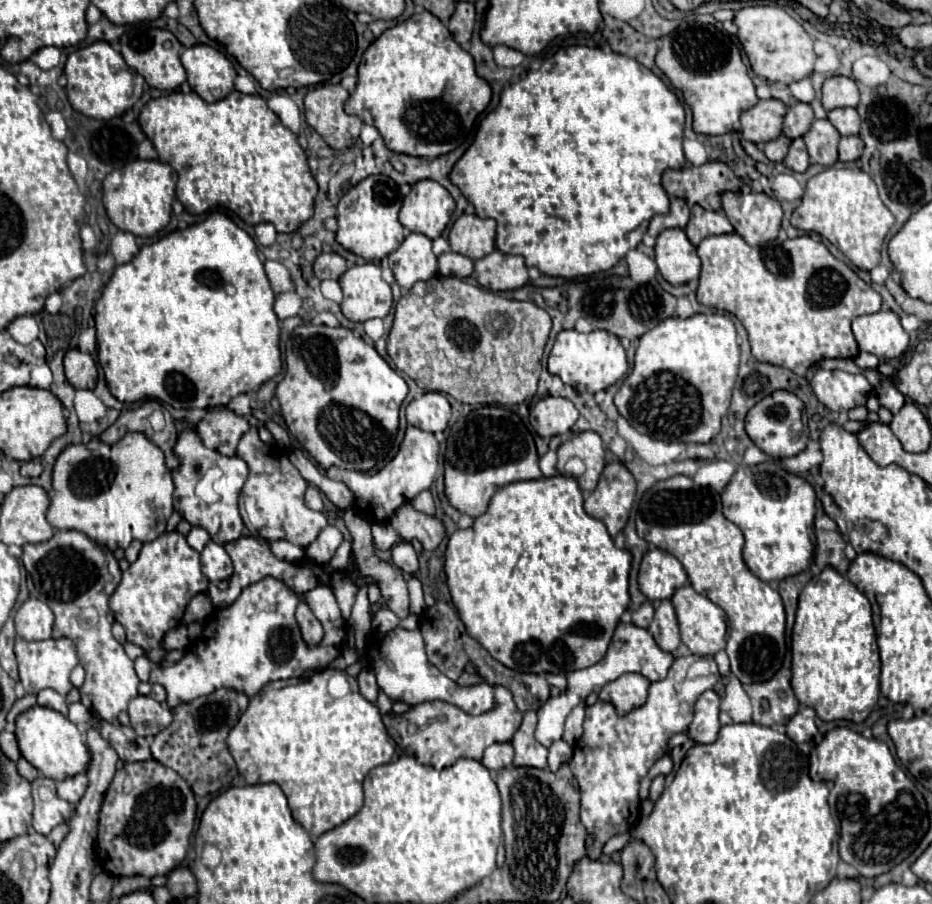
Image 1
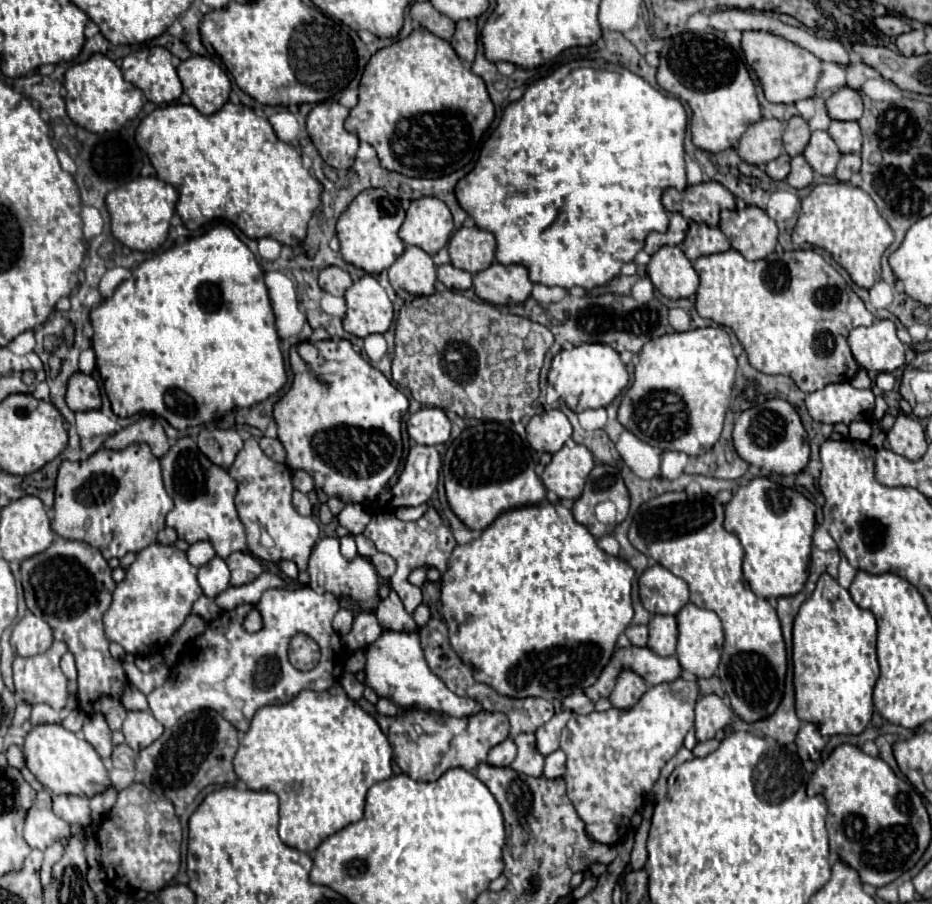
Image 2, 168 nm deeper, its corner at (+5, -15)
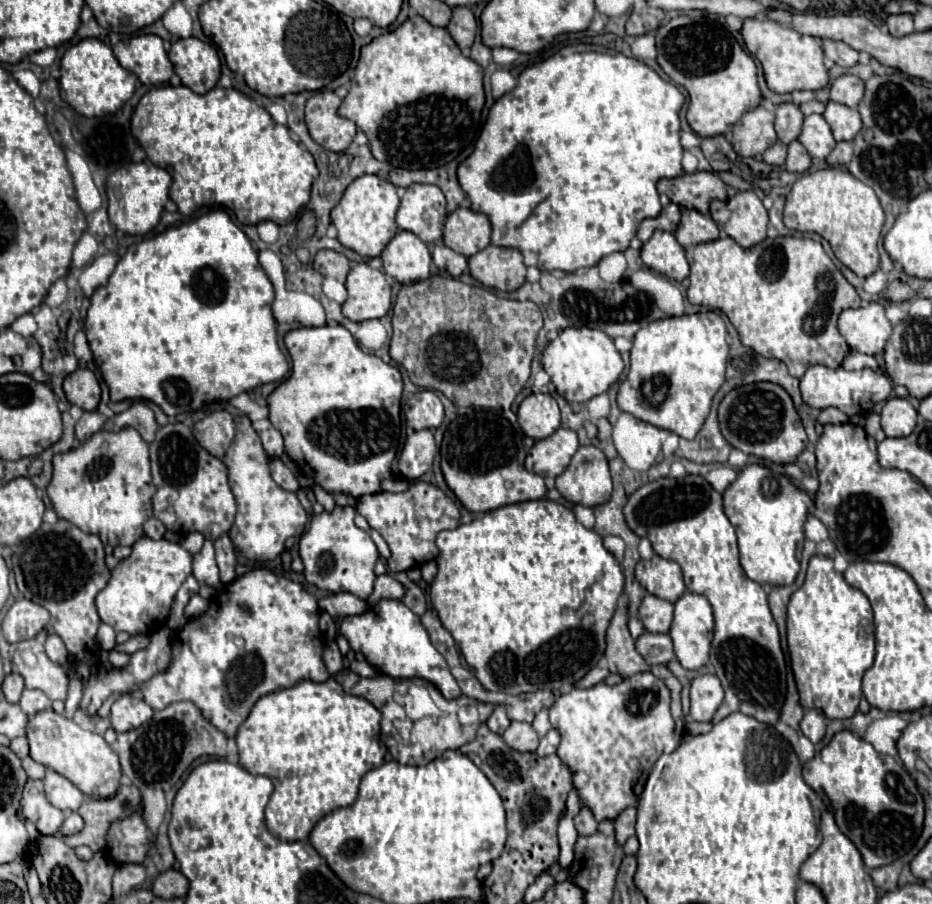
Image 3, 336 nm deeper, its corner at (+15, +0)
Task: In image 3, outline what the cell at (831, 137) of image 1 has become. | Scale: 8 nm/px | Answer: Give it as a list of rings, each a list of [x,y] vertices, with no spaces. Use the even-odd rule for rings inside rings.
[[[810,114],[804,118],[802,134],[798,140],[804,144],[804,148],[812,158],[826,158],[836,146],[832,130],[822,114]]]

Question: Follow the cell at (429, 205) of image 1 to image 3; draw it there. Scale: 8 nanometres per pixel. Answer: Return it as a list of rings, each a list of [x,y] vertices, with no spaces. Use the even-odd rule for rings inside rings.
[[[412,184],[406,188],[396,222],[402,230],[414,232],[426,244],[442,238],[446,214],[446,196],[438,186],[432,184]]]

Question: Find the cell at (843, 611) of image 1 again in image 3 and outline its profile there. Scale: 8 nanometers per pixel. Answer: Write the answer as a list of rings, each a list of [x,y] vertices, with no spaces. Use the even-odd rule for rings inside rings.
[[[812,556],[802,588],[790,596],[788,604],[788,650],[794,670],[794,680],[800,692],[800,704],[806,710],[820,708],[826,718],[850,718],[858,710],[862,698],[862,676],[874,664],[874,622],[870,600],[844,580],[842,572],[834,570],[834,560],[828,556]]]

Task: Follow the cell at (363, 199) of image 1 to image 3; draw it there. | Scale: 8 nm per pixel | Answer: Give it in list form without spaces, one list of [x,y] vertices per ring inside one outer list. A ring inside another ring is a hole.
[[[360,176],[356,178],[344,192],[338,206],[332,210],[332,224],[338,228],[338,240],[362,254],[362,256],[380,256],[384,246],[394,238],[398,232],[396,226],[396,210],[398,210],[400,198],[396,194],[396,186],[378,178],[378,176]]]

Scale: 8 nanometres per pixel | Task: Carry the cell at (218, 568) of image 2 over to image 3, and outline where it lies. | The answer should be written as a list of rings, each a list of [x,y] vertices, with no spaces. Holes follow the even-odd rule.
[[[206,540],[202,550],[198,554],[194,554],[194,570],[192,574],[196,576],[196,580],[200,584],[206,584],[214,590],[222,590],[224,584],[220,582],[220,576],[218,576],[218,566],[216,566],[216,558],[214,558],[214,548],[212,548],[212,542]]]

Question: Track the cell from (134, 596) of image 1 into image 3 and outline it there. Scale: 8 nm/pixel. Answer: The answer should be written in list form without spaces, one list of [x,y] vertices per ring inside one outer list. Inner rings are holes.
[[[142,536],[134,546],[132,554],[124,558],[114,570],[106,588],[96,596],[96,608],[104,624],[110,624],[116,632],[146,634],[156,632],[164,626],[170,612],[172,600],[180,584],[192,572],[192,554],[180,544],[168,540],[152,540]]]

